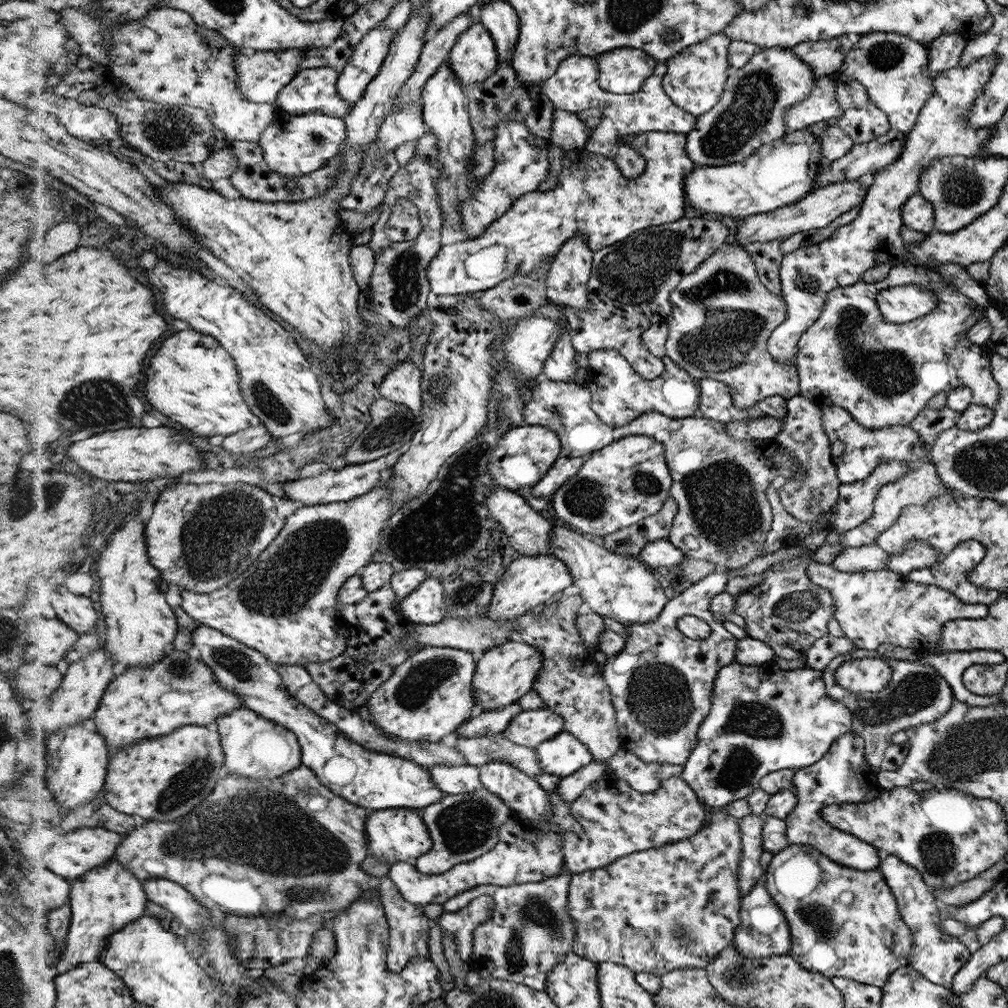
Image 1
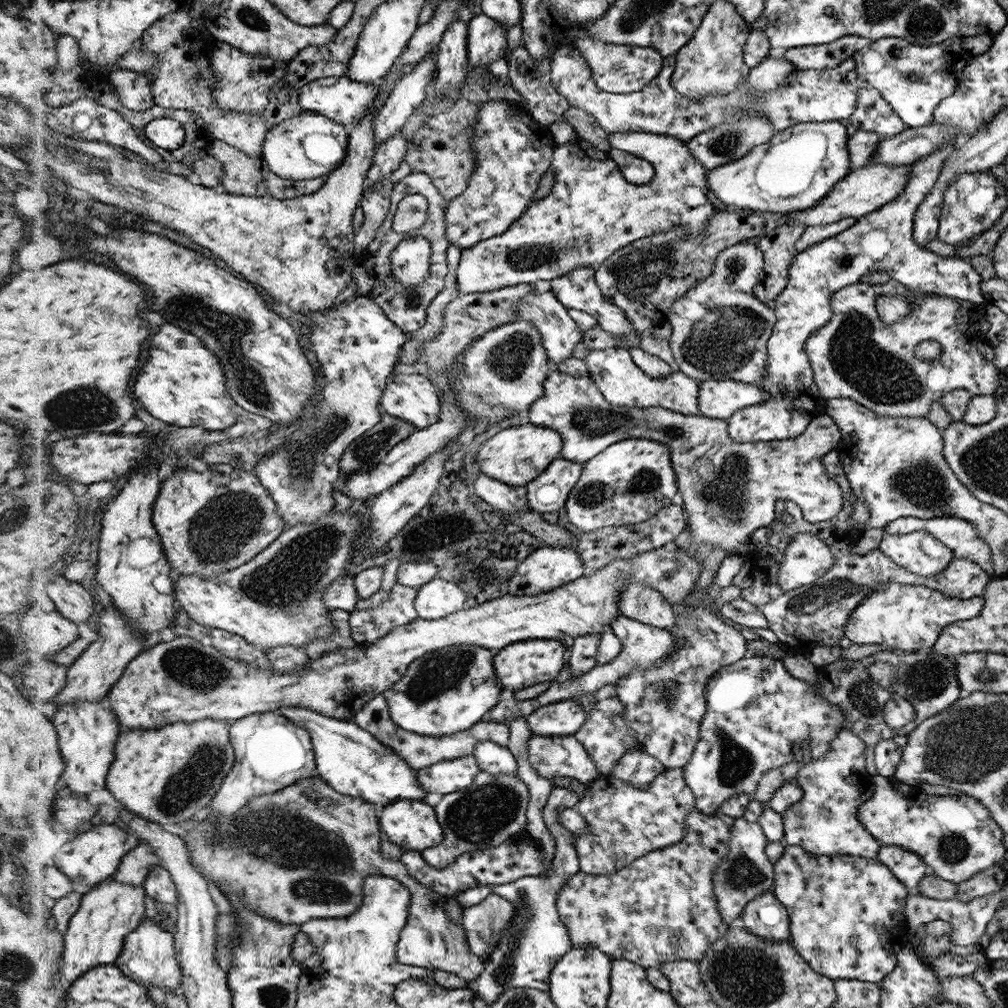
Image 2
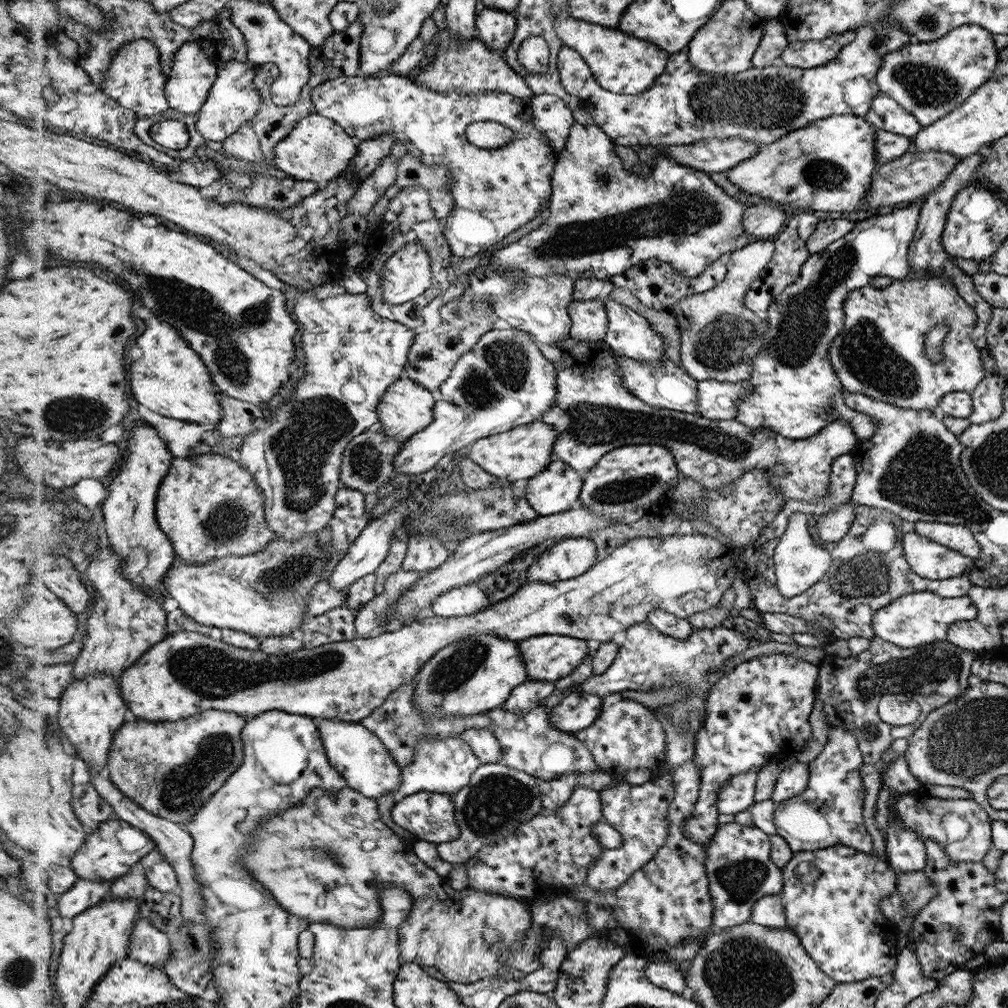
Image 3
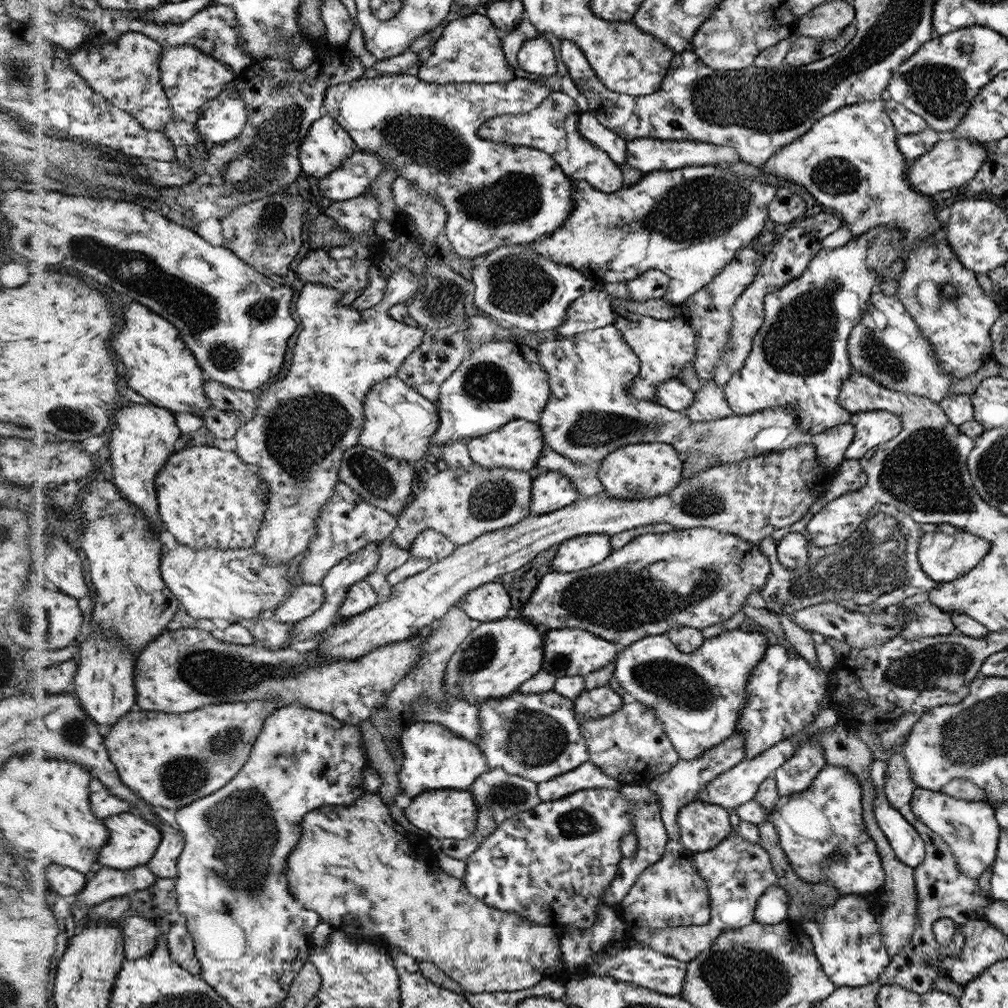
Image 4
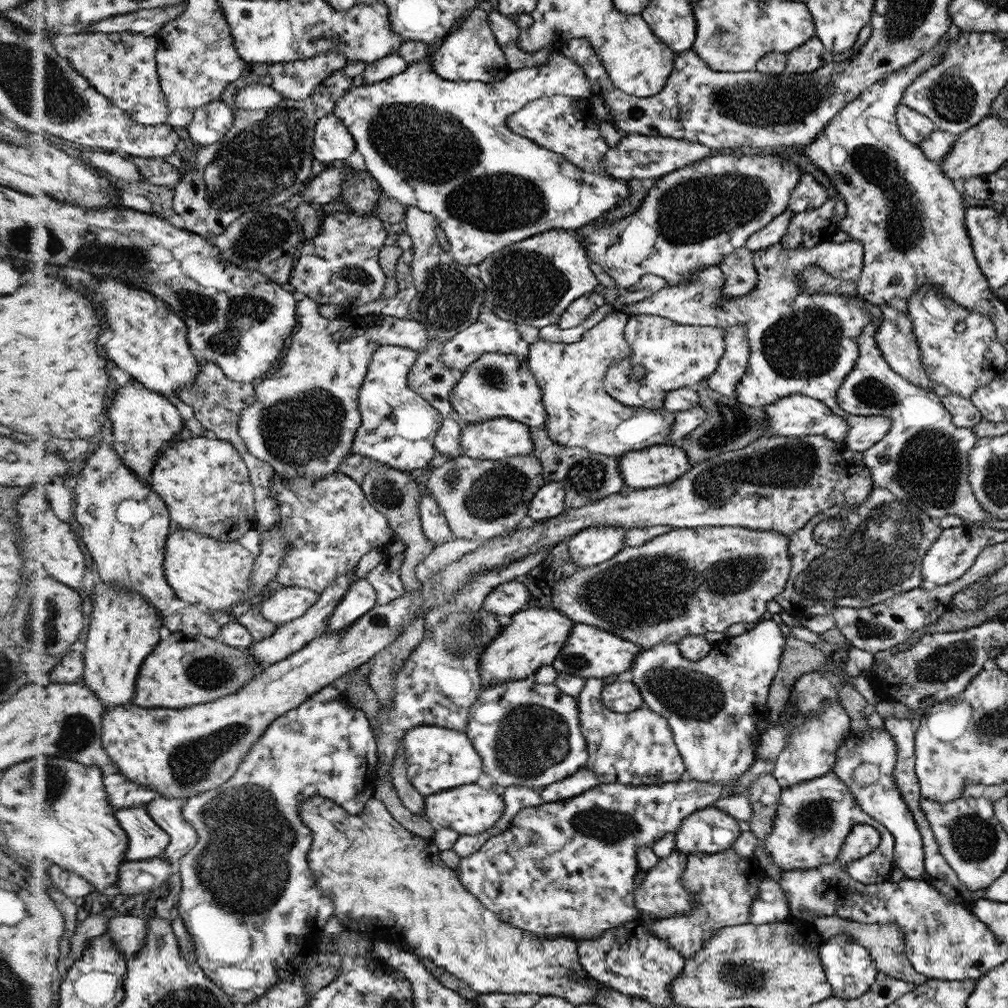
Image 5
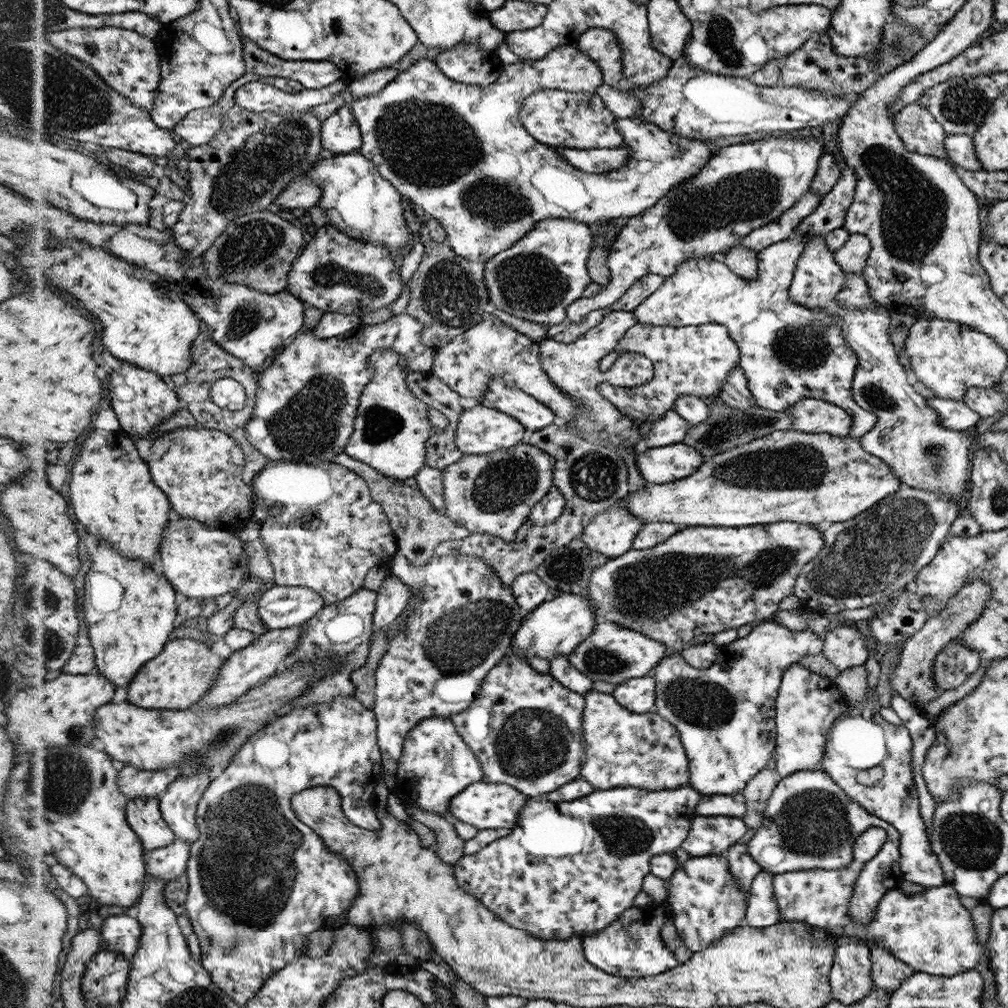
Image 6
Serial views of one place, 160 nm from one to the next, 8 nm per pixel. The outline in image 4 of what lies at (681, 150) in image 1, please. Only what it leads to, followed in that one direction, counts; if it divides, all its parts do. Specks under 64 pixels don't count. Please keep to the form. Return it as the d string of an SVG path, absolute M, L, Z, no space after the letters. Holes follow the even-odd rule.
M582 112L578 121L578 129L586 139L589 139L594 146L600 147L609 154L609 157L621 161L623 141L609 127L606 127L597 115L590 112ZM687 166L678 170L657 170L643 174L640 180L629 187L622 187L613 193L606 193L605 191L594 188L589 182L575 179L574 183L577 185L577 193L573 194L575 198L575 206L572 213L569 214L564 226L554 233L540 237L538 240L531 243L534 251L538 255L544 256L546 259L553 260L556 264L567 265L568 267L577 268L582 274L594 278L599 282L626 282L634 278L641 277L646 270L660 270L664 271L672 280L669 283L669 289L666 290L666 295L663 298L665 302L674 305L683 304L685 301L693 297L701 289L704 289L715 277L720 273L733 259L736 257L738 251L751 247L751 242L757 238L769 219L768 206L770 206L778 189L768 182L760 181L761 175L753 171L748 177L746 174L738 174L738 170L722 169L718 166Z

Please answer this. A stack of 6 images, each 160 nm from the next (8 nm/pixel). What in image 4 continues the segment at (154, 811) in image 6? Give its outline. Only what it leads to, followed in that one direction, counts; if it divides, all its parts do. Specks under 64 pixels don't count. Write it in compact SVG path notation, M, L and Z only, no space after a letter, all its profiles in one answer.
M133 812L108 817L104 821L111 830L109 844L101 850L100 861L104 867L128 871L148 865L156 856L163 841L163 832L152 822Z

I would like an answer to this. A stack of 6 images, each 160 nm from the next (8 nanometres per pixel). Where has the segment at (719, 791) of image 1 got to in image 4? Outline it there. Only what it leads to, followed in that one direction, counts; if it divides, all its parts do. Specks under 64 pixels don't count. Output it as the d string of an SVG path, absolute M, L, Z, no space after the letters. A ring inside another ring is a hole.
M780 644L769 646L764 660L749 678L749 697L745 698L741 717L737 718L735 734L746 735L746 759L758 757L814 722L830 683L827 677L798 653ZM693 801L681 810L677 818L681 841L695 853L713 849L734 831L730 814L722 806Z

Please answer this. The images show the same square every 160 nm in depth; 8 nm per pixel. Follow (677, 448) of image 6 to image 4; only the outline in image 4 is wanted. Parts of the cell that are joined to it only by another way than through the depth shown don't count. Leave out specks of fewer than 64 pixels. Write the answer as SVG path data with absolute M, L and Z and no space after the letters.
M650 443L626 445L614 450L598 466L604 492L612 498L640 500L668 494L680 484L683 473L683 457L671 444Z

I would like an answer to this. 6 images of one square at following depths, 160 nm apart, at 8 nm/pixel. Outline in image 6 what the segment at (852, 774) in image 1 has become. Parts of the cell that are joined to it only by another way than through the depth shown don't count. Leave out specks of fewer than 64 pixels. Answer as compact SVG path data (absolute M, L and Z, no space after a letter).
M824 770L799 771L780 778L777 788L768 801L762 826L756 829L756 834L747 842L747 846L749 854L757 861L761 870L773 876L800 870L840 870L853 864L856 840L872 827L885 829L888 832L888 840L896 838L896 868L898 868L900 840L896 828L850 799L845 790L826 775Z

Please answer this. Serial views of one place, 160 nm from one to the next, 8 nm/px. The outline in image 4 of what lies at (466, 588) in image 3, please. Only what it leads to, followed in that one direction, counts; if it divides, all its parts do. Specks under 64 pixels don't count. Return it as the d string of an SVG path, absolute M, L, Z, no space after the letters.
M496 580L474 589L456 605L482 623L500 620L513 612L512 594Z

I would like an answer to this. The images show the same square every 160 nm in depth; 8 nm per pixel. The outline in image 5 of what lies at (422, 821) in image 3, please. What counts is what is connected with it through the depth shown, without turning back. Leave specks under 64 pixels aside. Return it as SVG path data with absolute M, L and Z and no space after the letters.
M466 784L442 793L434 793L426 800L424 815L435 827L451 828L462 835L476 835L492 829L506 814L506 802L497 786L484 789L478 785Z

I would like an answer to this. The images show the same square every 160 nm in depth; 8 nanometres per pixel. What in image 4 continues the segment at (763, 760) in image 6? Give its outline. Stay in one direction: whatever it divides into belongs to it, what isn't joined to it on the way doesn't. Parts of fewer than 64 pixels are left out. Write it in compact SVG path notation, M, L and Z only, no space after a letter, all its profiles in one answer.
M741 629L723 630L717 636L704 639L694 652L683 652L667 634L642 637L640 641L620 652L615 663L616 680L628 694L638 702L651 706L664 723L666 735L672 740L673 747L680 753L681 760L700 760L714 746L736 733L737 718L745 698L749 697L748 682L758 664L764 660L770 638L761 632L742 631Z

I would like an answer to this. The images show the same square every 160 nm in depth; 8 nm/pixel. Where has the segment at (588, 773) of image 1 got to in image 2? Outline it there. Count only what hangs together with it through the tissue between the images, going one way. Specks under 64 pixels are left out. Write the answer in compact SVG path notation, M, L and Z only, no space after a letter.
M556 786L553 787L543 809L543 819L555 840L555 851L551 862L550 872L546 876L520 878L518 881L502 885L476 886L462 890L455 897L463 908L474 906L482 902L486 896L495 893L512 903L514 914L511 918L506 937L500 937L495 949L484 959L482 972L474 980L467 981L468 988L491 1005L499 994L510 987L528 987L547 991L549 976L554 965L573 949L568 929L560 920L556 908L556 899L568 879L580 871L580 864L573 840L574 833L570 832L557 820L558 813L577 805L578 795L574 789Z

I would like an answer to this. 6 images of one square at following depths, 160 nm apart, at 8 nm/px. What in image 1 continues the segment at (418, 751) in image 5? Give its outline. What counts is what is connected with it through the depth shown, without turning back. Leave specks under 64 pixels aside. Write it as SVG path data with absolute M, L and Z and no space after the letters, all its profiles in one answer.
M470 764L462 766L439 765L428 769L433 781L445 794L473 793L483 787L480 780L480 768Z

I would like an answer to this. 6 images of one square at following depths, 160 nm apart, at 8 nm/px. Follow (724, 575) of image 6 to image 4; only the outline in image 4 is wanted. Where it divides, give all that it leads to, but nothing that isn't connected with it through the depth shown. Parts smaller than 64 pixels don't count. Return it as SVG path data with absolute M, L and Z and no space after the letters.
M697 527L687 530L673 530L663 534L649 533L634 541L630 541L628 545L624 545L618 550L614 550L610 556L597 565L591 566L589 569L581 571L564 573L552 571L544 574L536 588L531 592L530 598L511 614L521 615L521 618L528 618L530 622L536 623L541 630L558 630L562 628L578 628L588 630L592 634L600 635L610 642L622 644L622 646L632 645L633 642L640 641L642 637L650 637L659 634L666 634L668 630L674 627L690 627L702 629L712 624L723 623L728 620L732 614L738 612L746 603L746 596L750 592L761 592L765 588L765 584L772 576L772 563L769 561L768 555L760 549L759 543L746 542L737 535L730 533L722 533L709 527Z

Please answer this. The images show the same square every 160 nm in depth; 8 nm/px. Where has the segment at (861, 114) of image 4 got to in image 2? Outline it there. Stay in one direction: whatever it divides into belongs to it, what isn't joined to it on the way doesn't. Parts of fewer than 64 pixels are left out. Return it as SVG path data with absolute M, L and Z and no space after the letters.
M847 121L805 122L792 125L789 129L776 132L768 143L758 145L748 156L718 169L707 171L708 189L726 206L750 210L771 216L812 209L821 204L836 188L838 182L848 176L848 166L852 161L849 154Z

